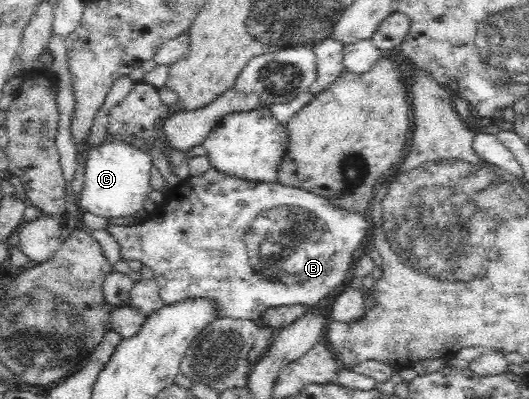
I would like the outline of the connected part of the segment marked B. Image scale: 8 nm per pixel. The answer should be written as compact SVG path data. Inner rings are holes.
M211 167L200 176L189 176L175 188L169 188L169 203L165 207L165 214L141 221L132 227L125 225L108 225L106 231L117 241L120 249L120 259L123 261L141 261L145 267L153 271L154 280L158 285L158 292L166 305L179 303L187 299L210 299L216 305L216 317L231 319L254 320L261 316L265 309L279 308L288 305L303 304L313 306L329 295L335 287L339 287L345 281L347 269L353 263L353 254L361 246L368 231L369 217L365 213L353 213L340 207L331 205L327 199L315 195L305 189L293 189L283 187L279 182L247 181L237 176L223 174Z

